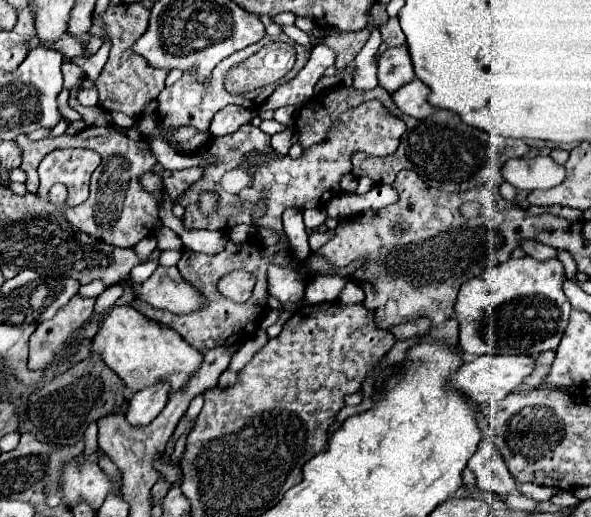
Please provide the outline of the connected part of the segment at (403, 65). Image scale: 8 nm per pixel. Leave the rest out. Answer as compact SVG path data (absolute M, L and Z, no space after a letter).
M406 46L386 50L378 60L378 86L382 86L388 94L394 94L404 84L416 78L412 60Z

